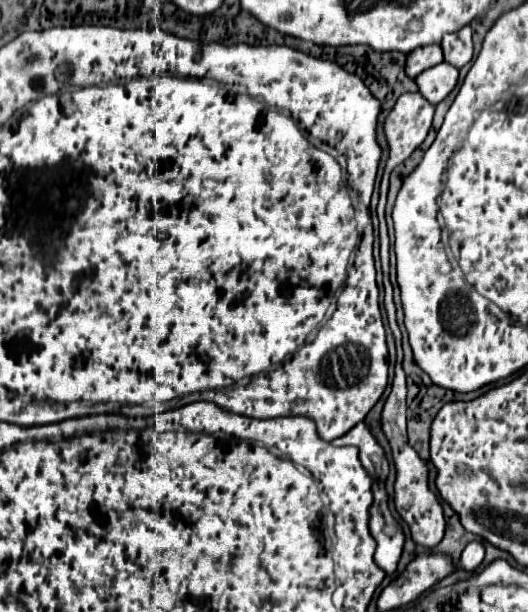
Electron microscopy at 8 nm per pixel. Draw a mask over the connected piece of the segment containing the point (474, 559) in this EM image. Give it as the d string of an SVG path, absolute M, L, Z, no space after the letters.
M472 541L466 545L462 557L460 557L460 565L466 569L466 571L474 571L484 559L484 545L480 541Z

